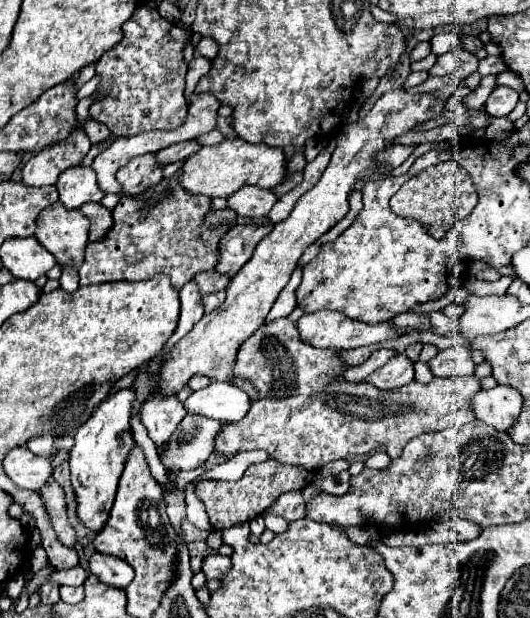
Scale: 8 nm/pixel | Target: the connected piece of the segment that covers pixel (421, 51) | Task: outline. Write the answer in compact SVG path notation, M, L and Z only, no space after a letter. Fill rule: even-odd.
M429 41L420 42L410 52L409 57L411 62L422 60L431 53L431 44Z

